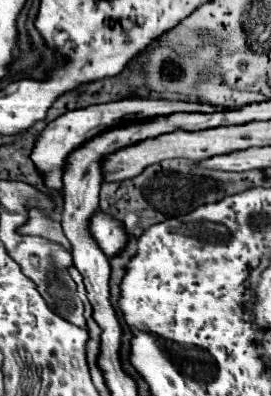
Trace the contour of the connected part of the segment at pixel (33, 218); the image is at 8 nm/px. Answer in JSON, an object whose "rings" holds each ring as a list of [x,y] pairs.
{"rings":[[[32,207],[28,209],[28,217],[24,221],[24,225],[18,227],[18,233],[20,235],[36,235],[36,237],[42,237],[42,239],[48,239],[48,241],[54,241],[63,246],[63,243],[70,243],[62,231],[62,225],[58,219],[50,219],[46,217],[40,209]]]}

